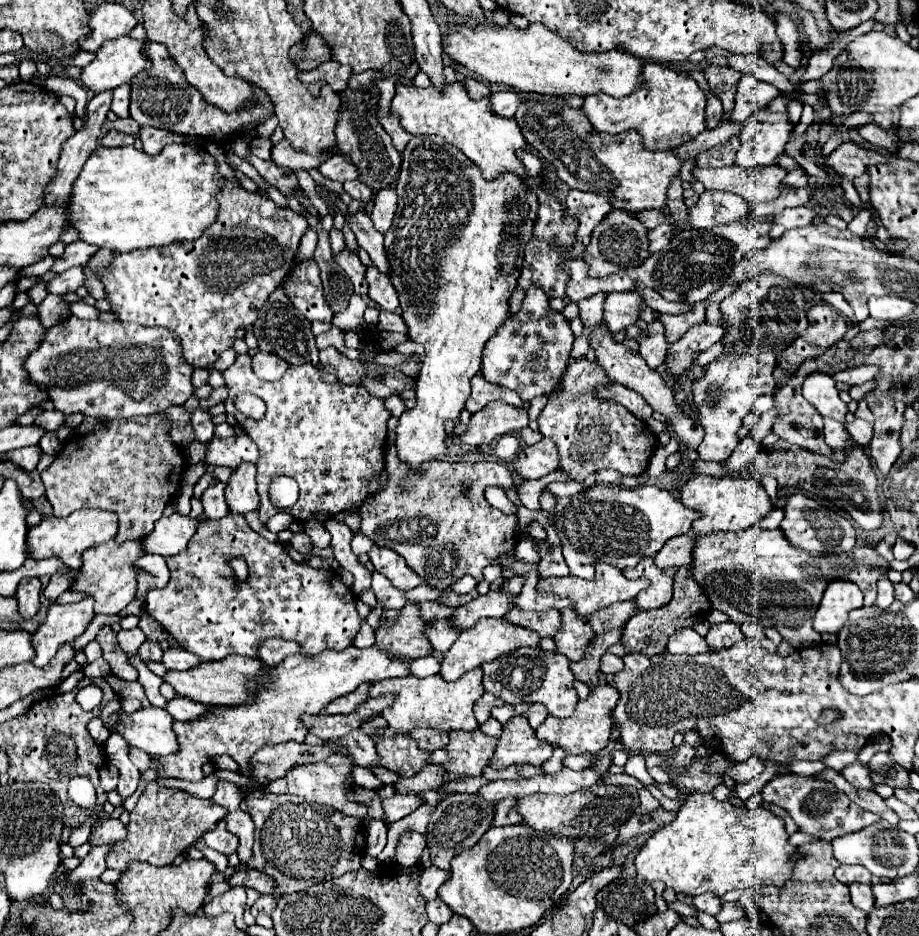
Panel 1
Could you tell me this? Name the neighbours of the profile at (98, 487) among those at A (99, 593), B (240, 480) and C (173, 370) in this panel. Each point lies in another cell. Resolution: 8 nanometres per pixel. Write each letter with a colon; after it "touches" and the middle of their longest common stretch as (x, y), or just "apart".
A: touches (126, 540)
B: apart
C: touches (133, 417)

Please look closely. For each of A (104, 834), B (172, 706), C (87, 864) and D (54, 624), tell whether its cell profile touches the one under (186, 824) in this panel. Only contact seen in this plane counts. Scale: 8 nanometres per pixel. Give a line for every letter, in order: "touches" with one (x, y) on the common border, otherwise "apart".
A: touches (124, 838)
B: apart
C: touches (107, 855)
D: apart

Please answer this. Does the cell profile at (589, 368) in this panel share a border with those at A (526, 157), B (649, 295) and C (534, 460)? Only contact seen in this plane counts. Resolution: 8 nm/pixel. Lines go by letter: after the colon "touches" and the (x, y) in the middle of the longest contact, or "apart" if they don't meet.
A: apart
B: apart
C: touches (556, 449)

